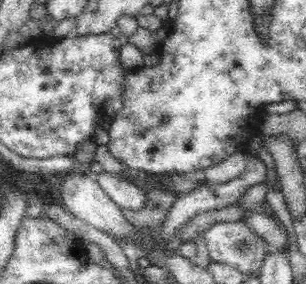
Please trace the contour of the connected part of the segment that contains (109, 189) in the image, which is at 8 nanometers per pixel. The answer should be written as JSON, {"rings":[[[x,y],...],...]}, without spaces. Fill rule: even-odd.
{"rings":[[[102,170],[93,174],[96,183],[109,195],[109,198],[124,209],[139,210],[144,205],[144,194],[133,181],[120,174]]]}

